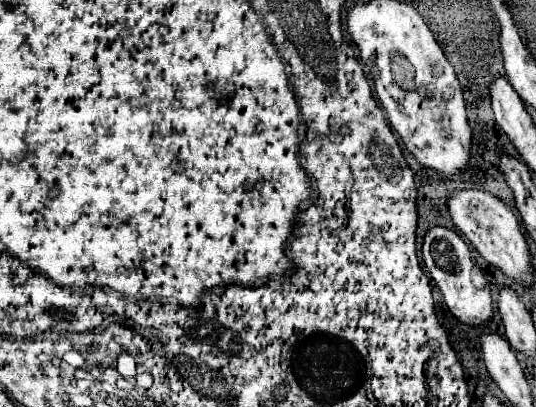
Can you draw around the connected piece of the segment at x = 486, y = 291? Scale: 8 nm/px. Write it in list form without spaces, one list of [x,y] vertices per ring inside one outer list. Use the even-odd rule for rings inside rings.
[[[430,227],[424,235],[422,243],[422,257],[428,273],[440,287],[448,309],[466,325],[486,325],[492,321],[492,297],[490,297],[490,287],[476,287],[472,283],[472,269],[476,265],[470,247],[466,241],[452,229],[448,227]]]

